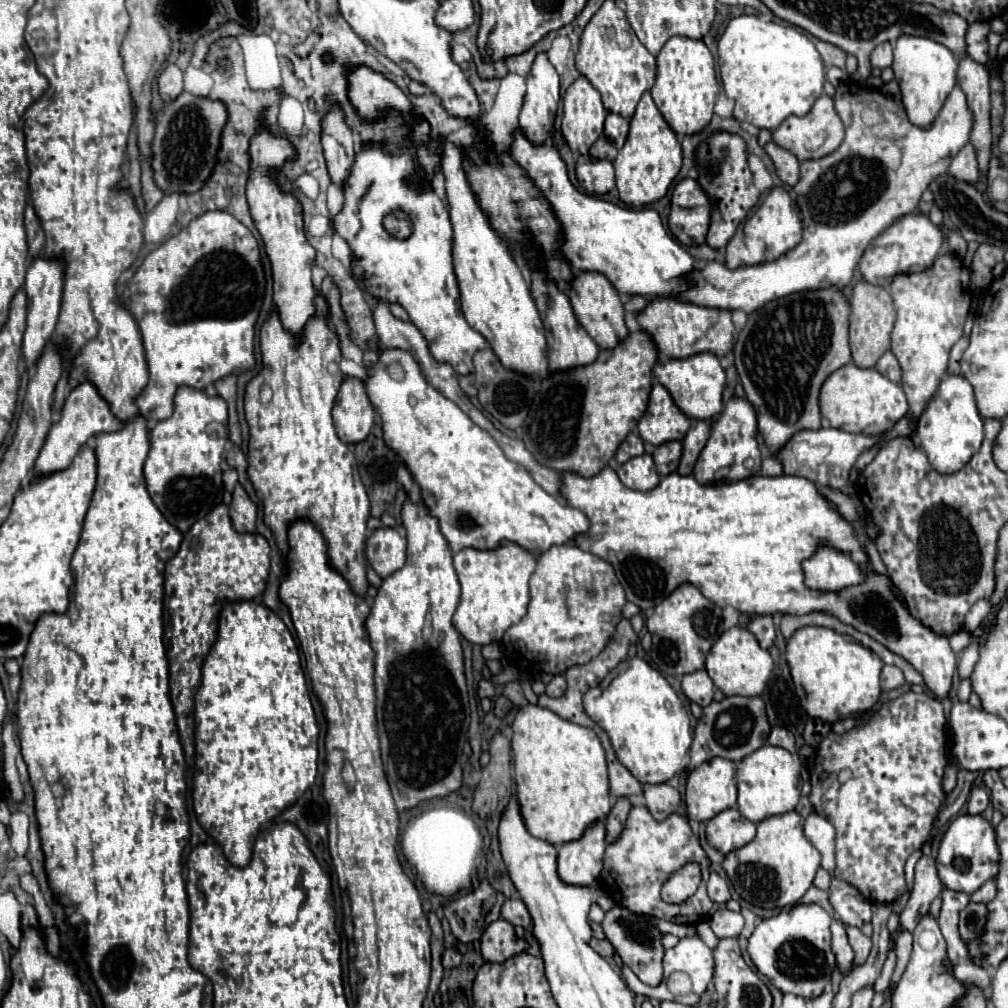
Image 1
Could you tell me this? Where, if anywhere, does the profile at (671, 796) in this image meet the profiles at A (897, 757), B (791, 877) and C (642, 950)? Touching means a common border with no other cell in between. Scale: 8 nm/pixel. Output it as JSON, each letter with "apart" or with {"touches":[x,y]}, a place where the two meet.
{"A":"apart","B":"apart","C":"apart"}

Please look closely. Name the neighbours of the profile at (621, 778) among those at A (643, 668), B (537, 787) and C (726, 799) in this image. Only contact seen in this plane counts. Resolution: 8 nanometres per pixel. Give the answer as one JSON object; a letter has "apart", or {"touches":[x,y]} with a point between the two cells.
{"A":{"touches":[618,759]},"B":{"touches":[606,764]},"C":"apart"}

